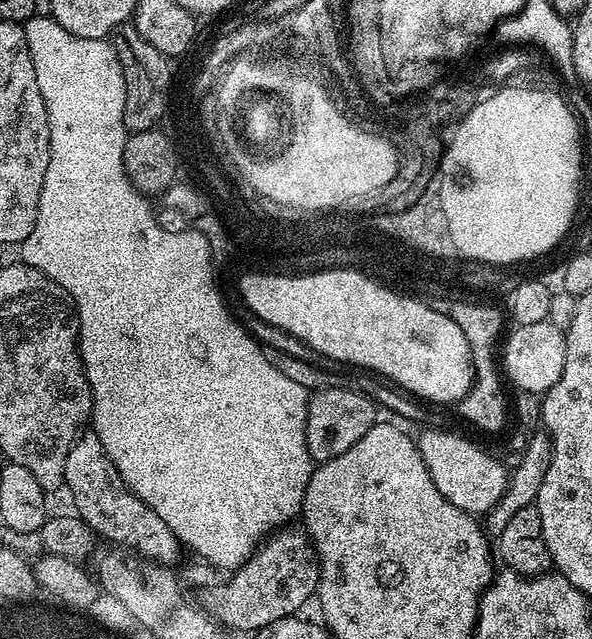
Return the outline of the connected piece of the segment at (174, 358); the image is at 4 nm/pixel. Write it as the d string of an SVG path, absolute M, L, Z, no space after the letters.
M34 17L31 22L25 23L24 29L32 64L36 68L36 84L40 84L40 96L44 96L44 108L48 112L50 155L48 172L44 172L44 188L40 192L36 228L32 228L32 232L20 244L21 261L64 288L74 303L78 316L78 351L82 353L82 367L86 370L86 379L94 397L92 432L100 444L104 444L124 484L141 502L148 504L148 508L152 508L152 512L156 512L156 516L168 524L168 528L172 528L183 547L194 546L195 552L204 561L226 572L233 572L249 560L267 535L299 517L304 492L316 465L306 443L308 391L270 364L257 338L236 319L231 307L218 303L216 294L220 290L211 285L210 266L204 265L205 233L194 228L175 233L164 232L158 218L149 218L151 199L143 197L130 183L124 168L124 144L128 137L124 124L126 89L124 72L113 45L106 38L74 36L68 32L68 28L60 28L60 24L52 17Z

